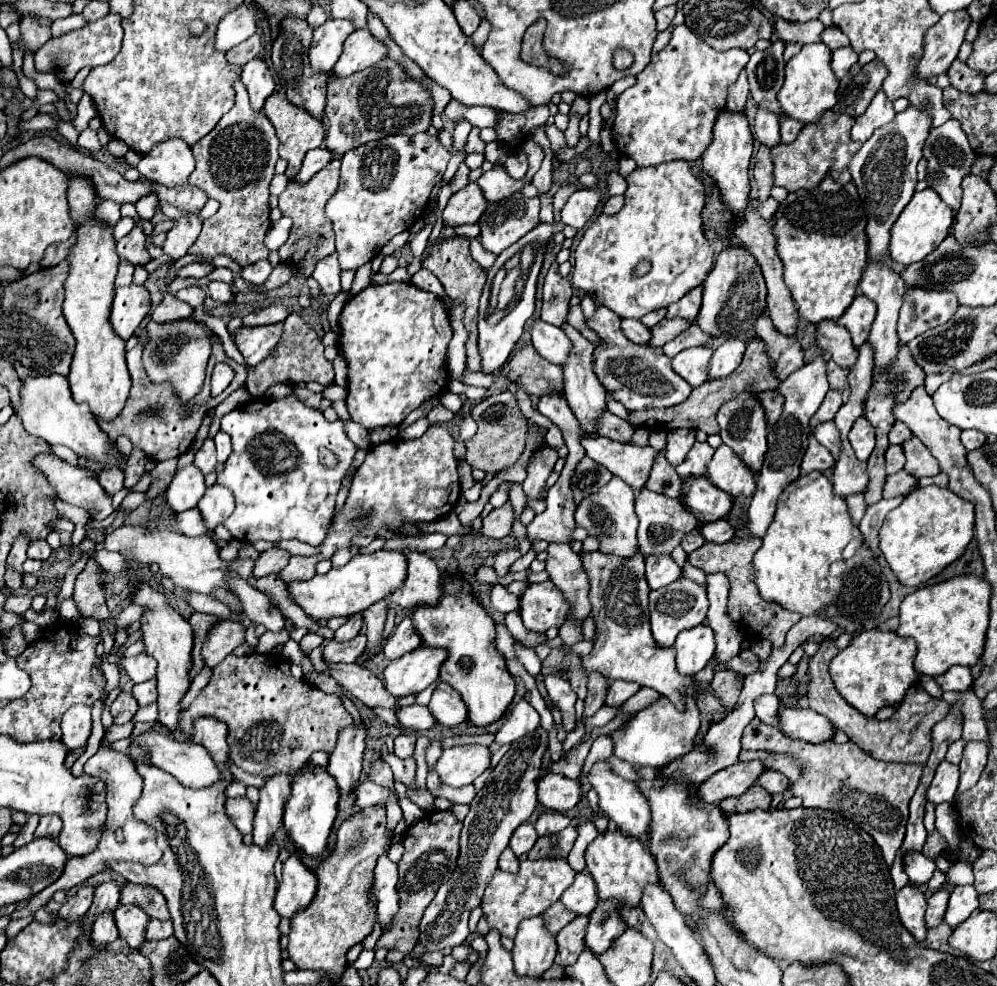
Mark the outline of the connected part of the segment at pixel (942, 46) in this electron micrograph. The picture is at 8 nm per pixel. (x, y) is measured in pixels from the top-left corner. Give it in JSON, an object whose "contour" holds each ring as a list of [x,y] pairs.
{"contour":[[[961,10],[953,14],[943,14],[937,26],[929,28],[929,34],[925,36],[925,52],[917,66],[919,78],[927,80],[949,70],[965,40],[969,24],[971,16],[967,14],[967,10]]]}

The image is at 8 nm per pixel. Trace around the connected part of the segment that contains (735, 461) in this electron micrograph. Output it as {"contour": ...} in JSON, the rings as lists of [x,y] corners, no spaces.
{"contour":[[[725,444],[715,450],[713,460],[709,462],[707,478],[731,496],[753,496],[757,488],[755,472],[749,470],[749,466],[745,466],[745,462]]]}

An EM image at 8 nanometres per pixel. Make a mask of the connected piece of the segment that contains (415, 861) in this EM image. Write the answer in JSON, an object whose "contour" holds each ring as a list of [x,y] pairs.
{"contour":[[[433,810],[413,824],[405,834],[405,854],[399,862],[399,912],[393,920],[393,930],[387,930],[375,948],[393,948],[401,952],[411,952],[419,938],[419,922],[423,910],[435,898],[441,882],[447,882],[457,868],[459,858],[459,832],[461,822],[453,816],[451,810]]]}

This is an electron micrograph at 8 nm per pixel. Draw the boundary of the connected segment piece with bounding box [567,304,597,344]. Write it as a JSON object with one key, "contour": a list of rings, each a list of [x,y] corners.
{"contour":[[[577,304],[577,306],[569,306],[569,316],[567,316],[567,322],[571,324],[571,326],[575,326],[589,342],[593,342],[593,344],[597,344],[597,336],[595,334],[591,334],[591,330],[585,326],[585,318],[583,318],[583,312],[581,312],[581,306]]]}

